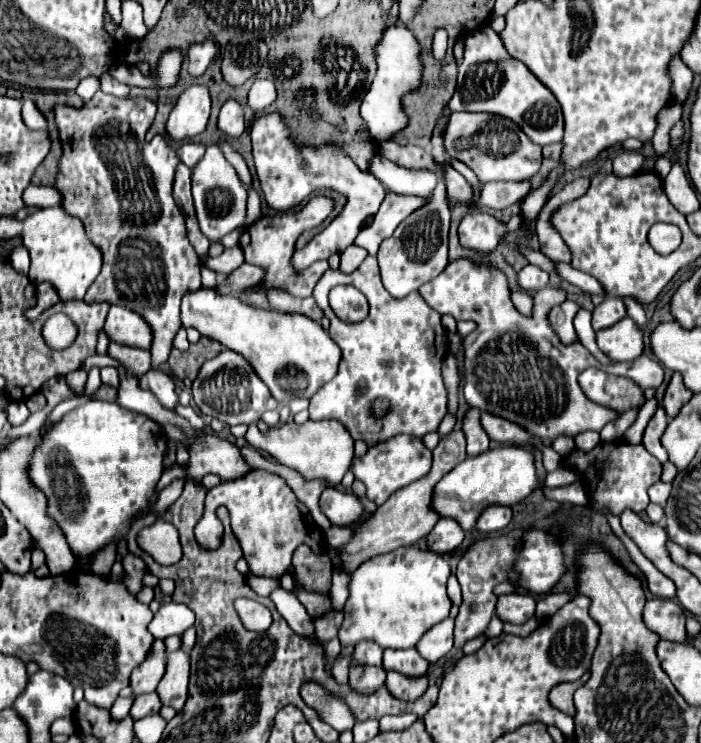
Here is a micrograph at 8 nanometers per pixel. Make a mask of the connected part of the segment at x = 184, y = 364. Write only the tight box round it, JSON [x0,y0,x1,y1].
[168,339,222,381]

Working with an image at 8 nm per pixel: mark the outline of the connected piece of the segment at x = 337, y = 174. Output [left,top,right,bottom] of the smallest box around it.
[250,113,386,271]

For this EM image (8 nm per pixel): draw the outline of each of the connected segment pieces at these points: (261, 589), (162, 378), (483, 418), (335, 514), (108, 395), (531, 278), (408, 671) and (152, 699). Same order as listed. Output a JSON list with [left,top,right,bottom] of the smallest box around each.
[[248,575,280,597],[140,369,178,409],[480,411,530,445],[320,489,364,525],[92,385,118,403],[518,265,548,291],[384,647,428,675],[130,693,162,719]]

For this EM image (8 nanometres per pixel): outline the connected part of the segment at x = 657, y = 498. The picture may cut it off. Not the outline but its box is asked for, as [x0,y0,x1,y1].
[648,481,672,505]

